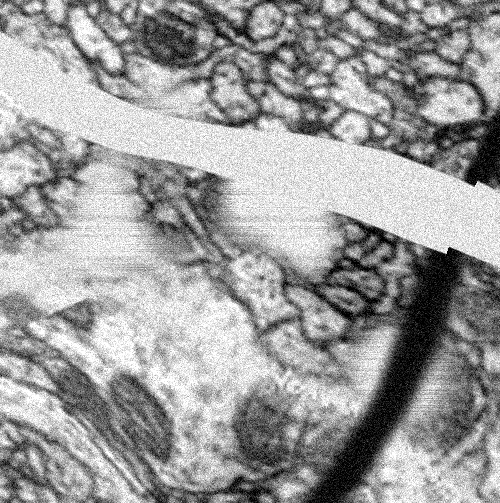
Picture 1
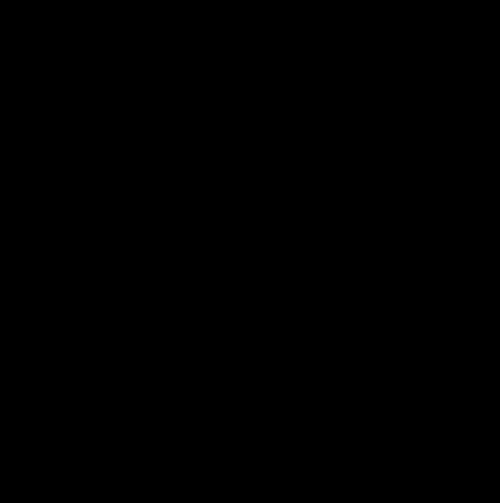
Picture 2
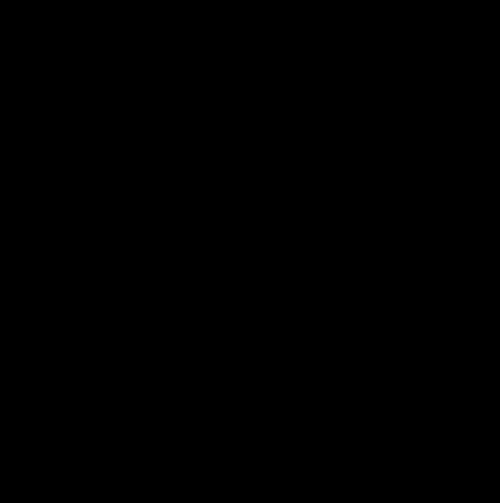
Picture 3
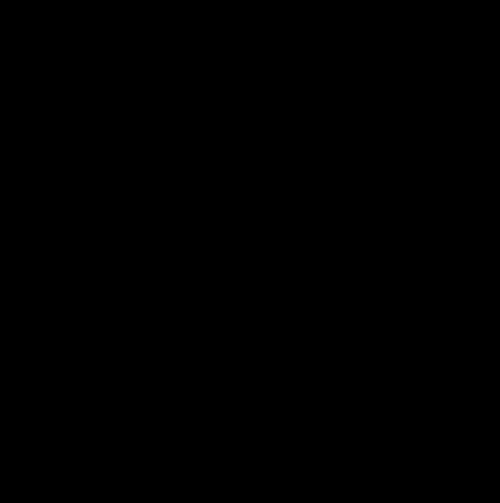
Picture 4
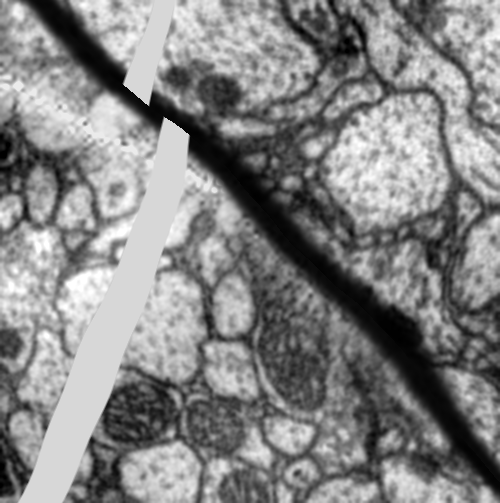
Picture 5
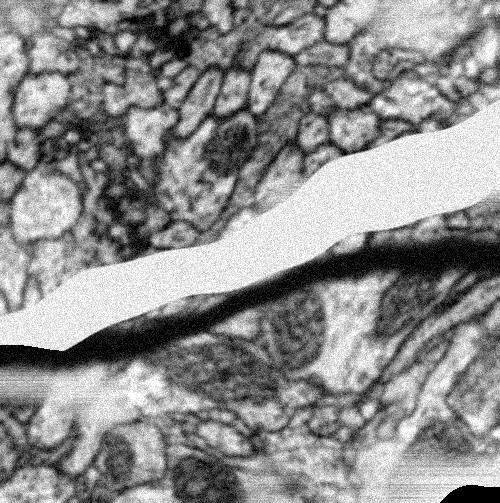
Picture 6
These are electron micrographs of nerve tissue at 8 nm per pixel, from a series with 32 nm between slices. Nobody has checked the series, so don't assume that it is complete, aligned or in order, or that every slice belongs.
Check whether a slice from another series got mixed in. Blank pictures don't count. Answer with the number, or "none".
5

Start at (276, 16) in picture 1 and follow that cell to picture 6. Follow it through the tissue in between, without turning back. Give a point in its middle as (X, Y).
(216, 6)

